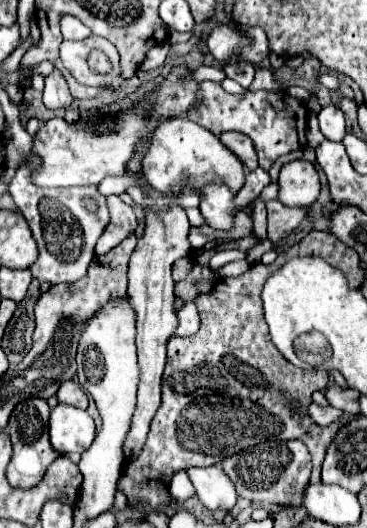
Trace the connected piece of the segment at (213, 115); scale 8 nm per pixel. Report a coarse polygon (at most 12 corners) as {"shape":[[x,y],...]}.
{"shape":[[201,82],[189,118],[247,134],[259,166],[307,146],[307,108],[285,92]]}

